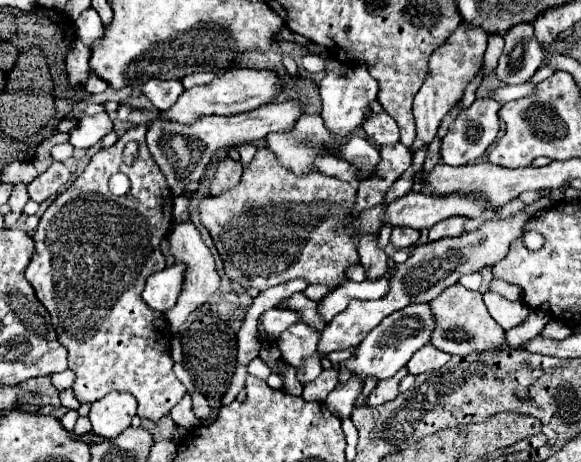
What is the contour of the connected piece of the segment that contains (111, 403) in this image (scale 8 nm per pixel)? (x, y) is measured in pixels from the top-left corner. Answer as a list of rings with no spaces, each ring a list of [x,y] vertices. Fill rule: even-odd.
[[[108,392],[104,398],[96,400],[90,406],[90,422],[92,422],[92,430],[94,434],[102,436],[102,438],[116,438],[120,432],[124,432],[134,414],[136,414],[136,398],[132,398],[132,394],[124,394],[124,392]]]

